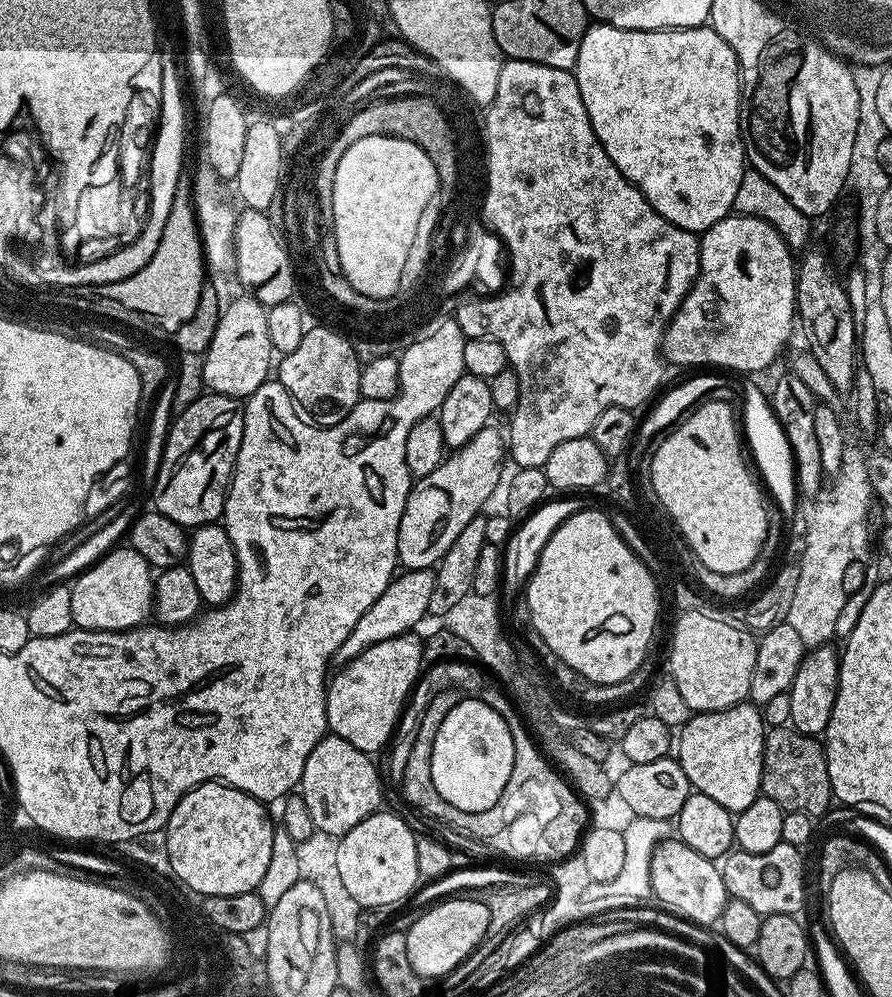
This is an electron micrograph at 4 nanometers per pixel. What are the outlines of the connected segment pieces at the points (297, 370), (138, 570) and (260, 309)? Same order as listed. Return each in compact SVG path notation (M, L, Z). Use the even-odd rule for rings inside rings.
M309 327L295 350L283 353L278 360L278 383L289 392L305 413L313 412L321 425L340 419L362 397L360 394L361 362L355 356L351 341L335 327Z
M131 546L116 548L108 552L93 568L88 568L76 581L71 581L70 610L72 623L77 628L89 628L95 632L126 632L130 628L141 627L147 616L154 612L152 603L152 585L154 583L153 569L148 567L146 558L138 554Z
M244 294L241 300L232 300L229 304L227 301L220 313L218 330L214 330L208 351L203 353L204 383L215 395L247 398L269 379L268 367L271 364L273 367L274 353L270 330L266 330L267 317L268 308L251 295Z

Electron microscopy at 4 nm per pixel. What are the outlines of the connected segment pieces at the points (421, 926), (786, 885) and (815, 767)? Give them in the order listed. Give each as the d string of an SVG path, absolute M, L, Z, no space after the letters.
M455 898L441 899L419 914L408 928L408 937L403 937L402 946L408 951L413 973L420 978L459 969L463 965L460 963L468 960L468 948L472 948L476 940L483 940L480 932L485 932L484 924L488 924L488 912L484 912L480 904L460 904Z
M781 843L762 854L733 850L723 857L724 885L729 897L747 902L760 917L786 914L796 916L804 904L804 855L801 849Z
M791 726L768 728L764 734L764 761L760 791L768 796L785 812L801 812L819 818L831 804L834 804L828 759L823 743L815 736L797 732Z

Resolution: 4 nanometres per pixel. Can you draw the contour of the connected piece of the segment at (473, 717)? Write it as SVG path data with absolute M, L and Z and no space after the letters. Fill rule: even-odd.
M461 698L442 718L438 734L434 738L430 774L438 794L450 802L459 812L485 812L502 798L510 770L514 766L514 738L508 723L500 713L484 700Z

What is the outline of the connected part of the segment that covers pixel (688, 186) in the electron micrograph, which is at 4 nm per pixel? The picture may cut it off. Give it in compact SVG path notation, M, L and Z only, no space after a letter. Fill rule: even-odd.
M603 22L593 23L584 32L582 46L578 46L574 75L594 134L602 142L606 154L610 154L614 166L618 166L620 173L639 188L640 193L652 203L654 210L658 210L658 214L688 232L700 234L733 211L734 194L738 194L738 182L742 182L746 171L744 137L740 135L740 63L734 50L730 50L728 43L711 26L663 28L660 32L643 32Z

